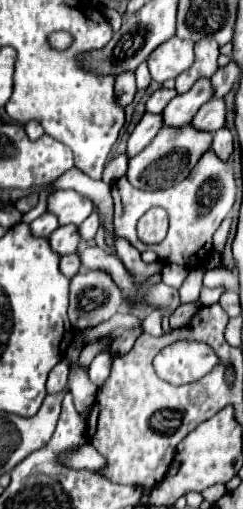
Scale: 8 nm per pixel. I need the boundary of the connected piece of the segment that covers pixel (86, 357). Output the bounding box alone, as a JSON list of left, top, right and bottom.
[79,340,111,366]

